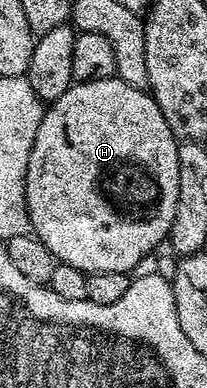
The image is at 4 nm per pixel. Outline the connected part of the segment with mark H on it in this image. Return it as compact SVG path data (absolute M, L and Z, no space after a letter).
M117 78L71 84L68 90L64 90L64 94L60 94L60 98L53 100L43 111L40 130L36 130L36 142L32 142L32 154L28 158L26 175L26 201L33 235L37 236L40 242L44 242L44 246L48 246L57 263L76 266L76 270L87 274L108 271L133 273L133 268L150 251L153 253L161 240L163 243L170 235L178 193L178 146L179 141L172 134L168 122L164 122L164 114L160 114L160 106L149 91L128 86Z

